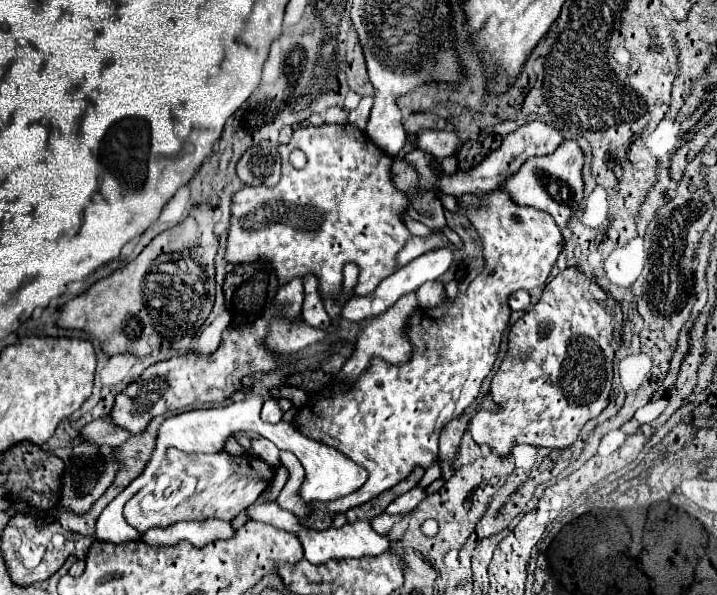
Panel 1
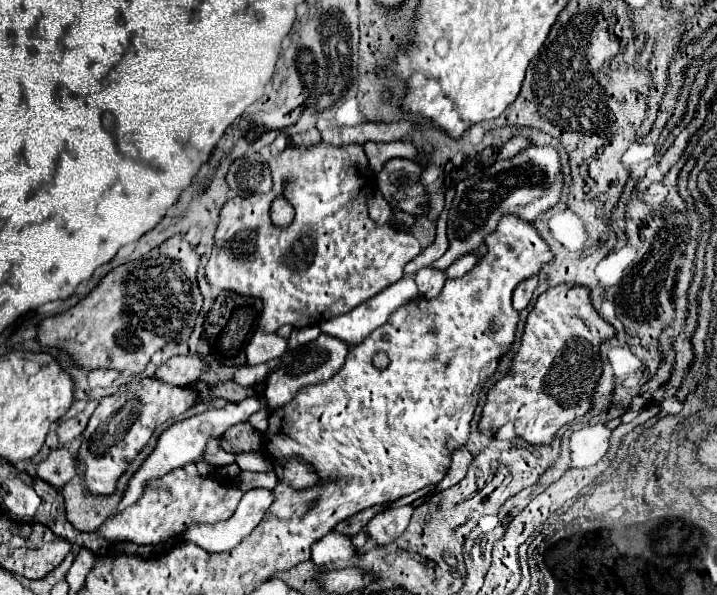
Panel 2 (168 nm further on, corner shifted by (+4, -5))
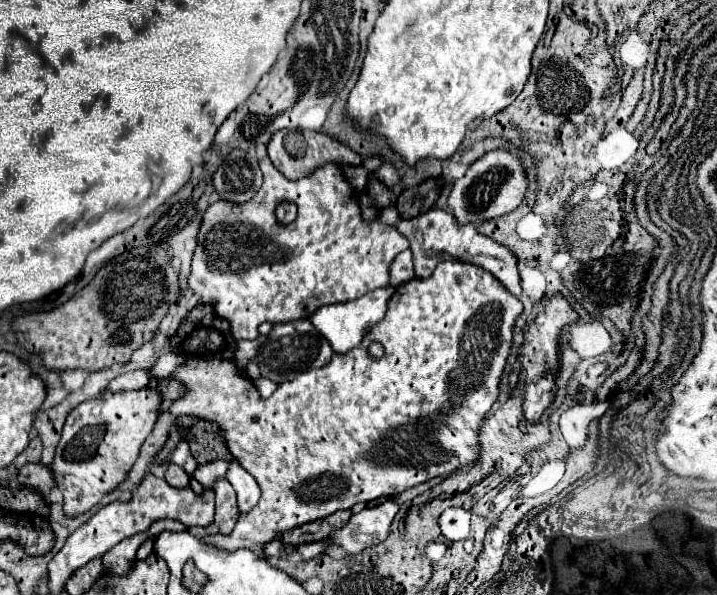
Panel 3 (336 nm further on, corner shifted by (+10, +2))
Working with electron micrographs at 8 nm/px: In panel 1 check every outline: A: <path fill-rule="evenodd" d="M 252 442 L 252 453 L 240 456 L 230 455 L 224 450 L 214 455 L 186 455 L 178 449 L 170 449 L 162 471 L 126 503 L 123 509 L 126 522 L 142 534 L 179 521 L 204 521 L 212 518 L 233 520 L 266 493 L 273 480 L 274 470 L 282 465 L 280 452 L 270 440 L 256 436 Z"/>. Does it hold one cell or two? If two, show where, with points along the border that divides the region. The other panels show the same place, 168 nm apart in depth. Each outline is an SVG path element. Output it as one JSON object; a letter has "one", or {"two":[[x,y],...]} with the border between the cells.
{"A":{"two":[[252,453],[263,460],[274,469]]}}

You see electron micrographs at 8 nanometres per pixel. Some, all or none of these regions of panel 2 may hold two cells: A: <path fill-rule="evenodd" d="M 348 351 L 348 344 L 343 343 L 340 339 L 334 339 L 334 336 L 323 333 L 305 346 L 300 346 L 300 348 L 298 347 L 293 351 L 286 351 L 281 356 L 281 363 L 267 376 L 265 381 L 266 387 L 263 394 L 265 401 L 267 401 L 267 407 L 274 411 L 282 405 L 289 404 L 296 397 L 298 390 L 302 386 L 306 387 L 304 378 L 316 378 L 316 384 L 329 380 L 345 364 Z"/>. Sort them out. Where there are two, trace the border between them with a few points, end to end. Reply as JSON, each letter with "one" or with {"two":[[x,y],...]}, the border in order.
{"A":"one"}

